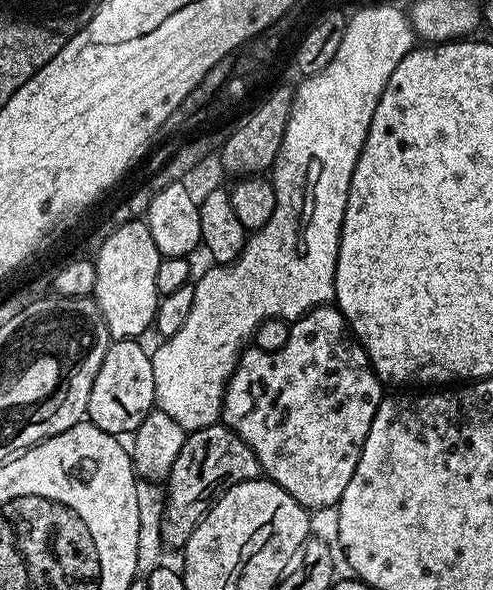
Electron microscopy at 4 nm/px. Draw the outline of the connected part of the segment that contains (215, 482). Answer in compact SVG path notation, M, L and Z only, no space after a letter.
M221 423L209 425L203 429L187 432L184 447L172 463L170 476L164 482L166 488L166 510L162 513L162 522L158 533L170 549L181 550L200 519L236 483L259 480L262 468L248 443L240 439L227 425Z

